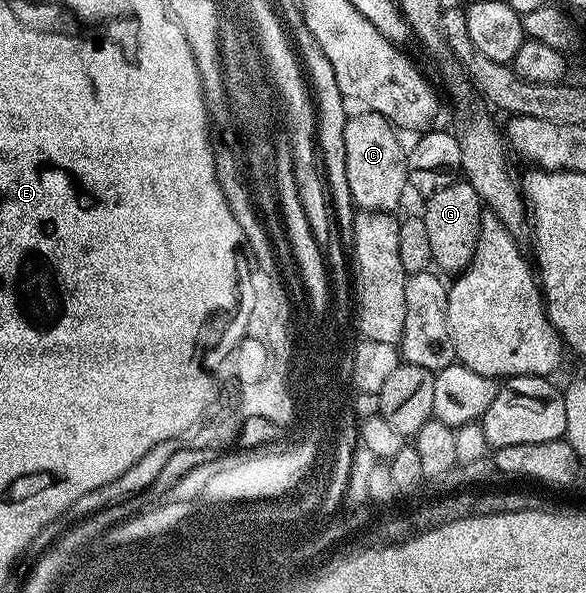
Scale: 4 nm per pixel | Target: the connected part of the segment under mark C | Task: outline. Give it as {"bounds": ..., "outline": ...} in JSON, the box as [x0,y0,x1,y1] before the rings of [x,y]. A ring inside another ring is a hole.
{"bounds":[344,111,408,214],"outline":[[[359,111],[359,116],[351,115],[344,130],[344,146],[346,147],[346,169],[348,170],[348,190],[352,190],[352,198],[359,209],[366,214],[390,214],[408,192],[408,173],[406,170],[407,149],[398,141],[399,133],[389,120],[385,120],[379,112]]]}

